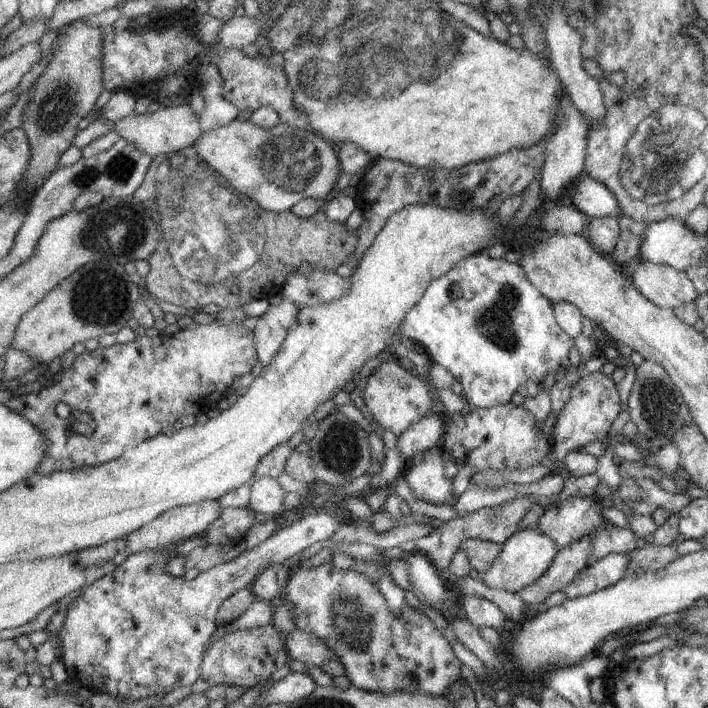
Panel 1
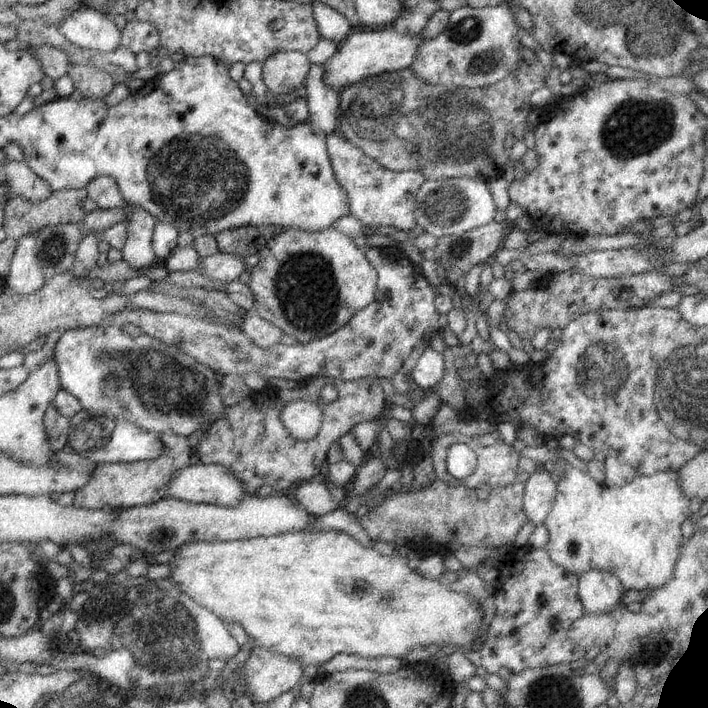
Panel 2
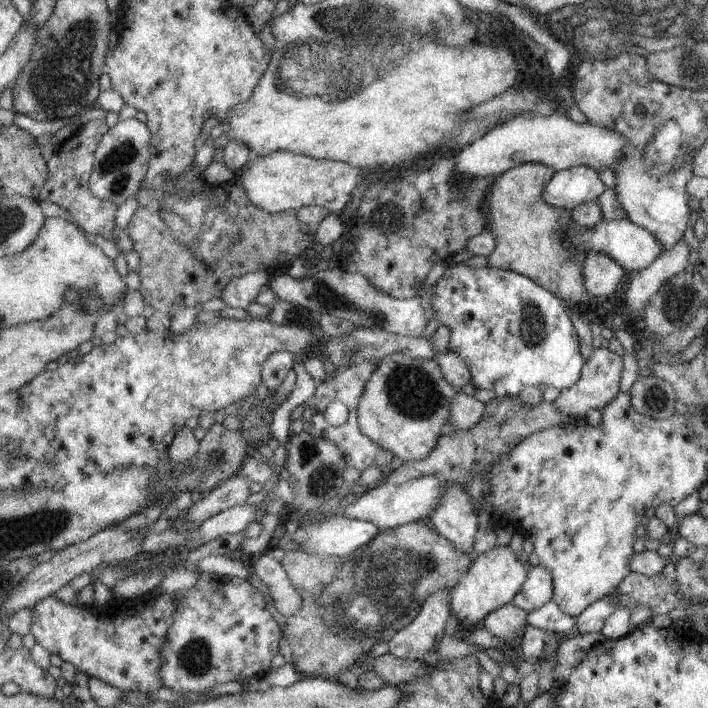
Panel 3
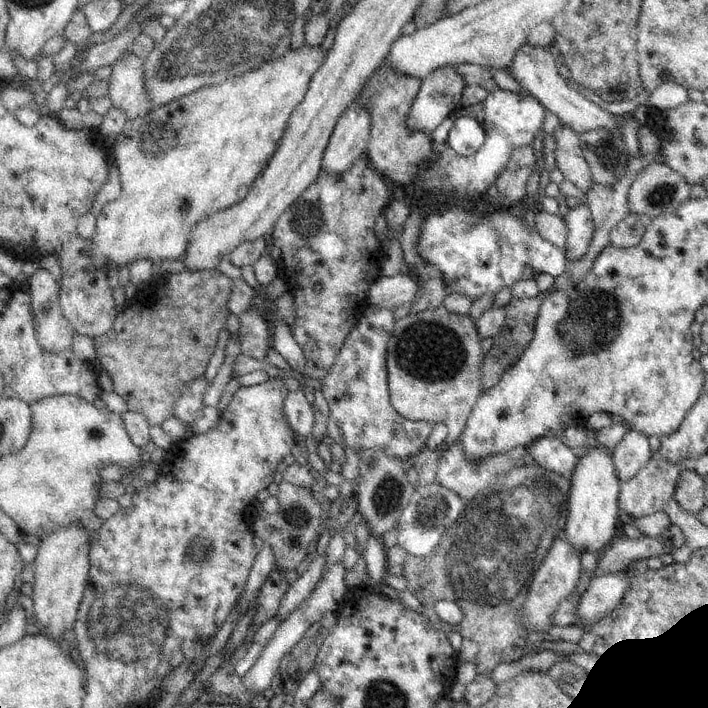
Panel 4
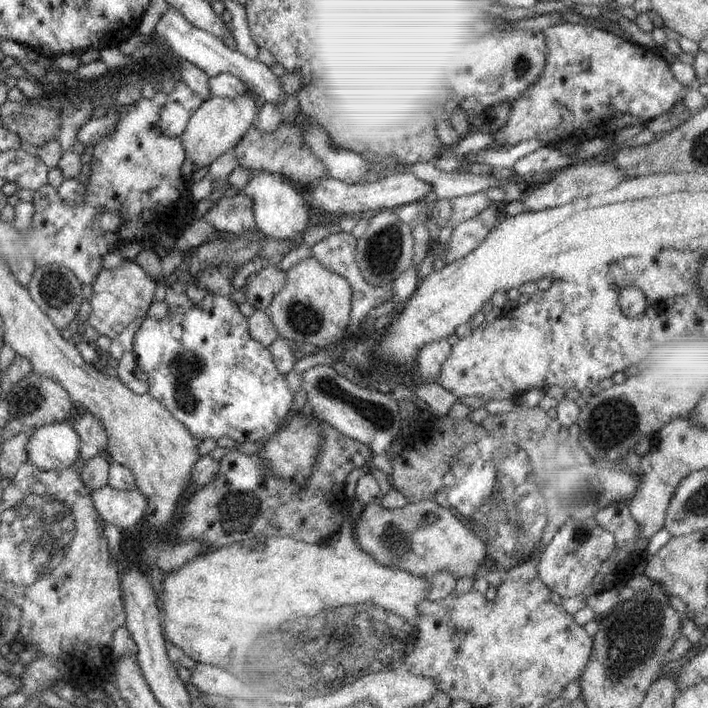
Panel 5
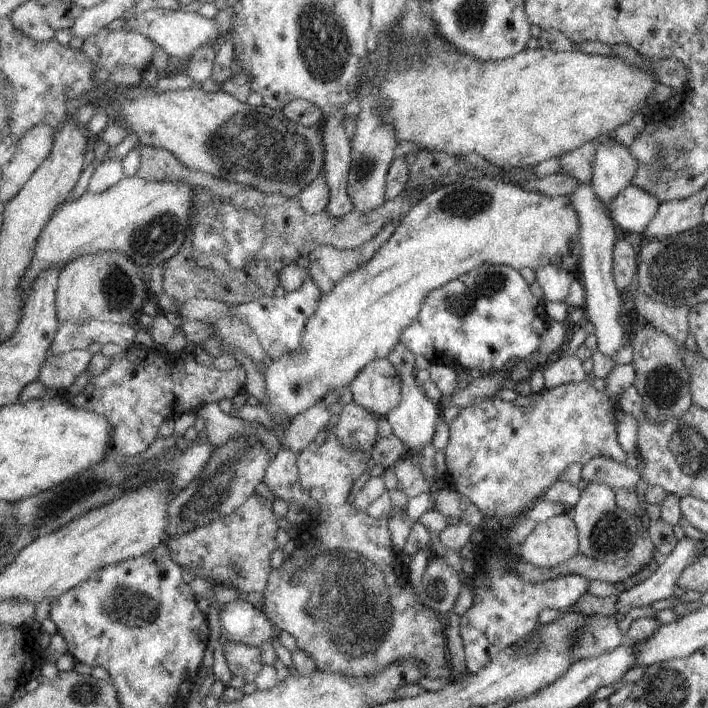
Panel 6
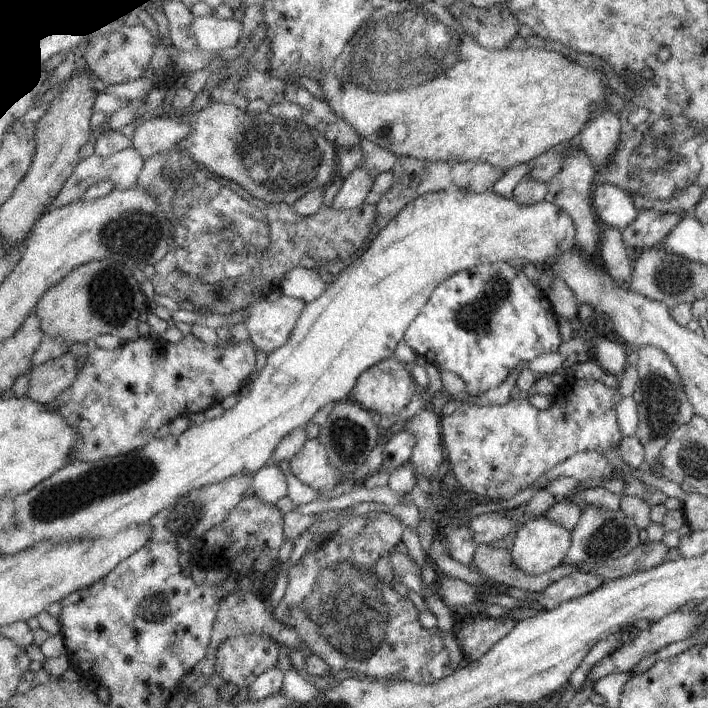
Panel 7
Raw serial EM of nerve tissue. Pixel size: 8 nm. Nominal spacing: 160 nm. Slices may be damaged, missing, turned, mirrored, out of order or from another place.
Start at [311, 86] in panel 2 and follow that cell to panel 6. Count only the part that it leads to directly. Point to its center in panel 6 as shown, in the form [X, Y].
[413, 420]

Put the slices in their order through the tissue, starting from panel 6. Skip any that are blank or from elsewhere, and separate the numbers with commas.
6, 7, 1, 5, 3, 4, 2

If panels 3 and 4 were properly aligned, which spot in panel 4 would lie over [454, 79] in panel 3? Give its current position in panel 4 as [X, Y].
[288, 69]

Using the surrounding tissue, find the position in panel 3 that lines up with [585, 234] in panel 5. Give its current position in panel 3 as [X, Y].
[130, 487]

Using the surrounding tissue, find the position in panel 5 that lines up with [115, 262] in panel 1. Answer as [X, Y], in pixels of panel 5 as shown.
[587, 459]

